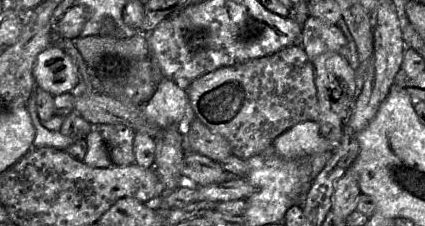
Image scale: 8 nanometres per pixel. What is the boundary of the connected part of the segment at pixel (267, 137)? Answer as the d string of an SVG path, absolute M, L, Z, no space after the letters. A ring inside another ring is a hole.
M293 44L270 55L206 73L189 85L187 95L195 119L223 136L232 154L246 160L269 149L277 136L303 121L318 122L322 134L338 145L357 87L338 79L317 86L313 60L301 44Z

